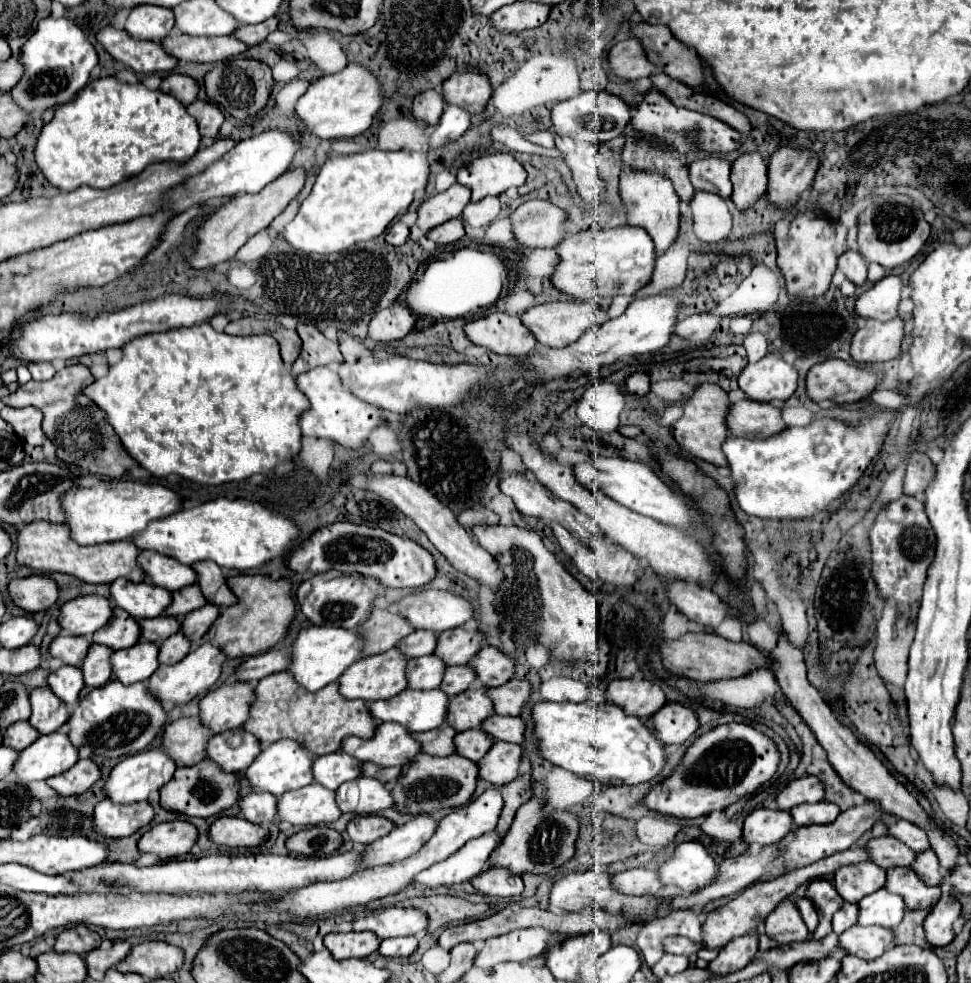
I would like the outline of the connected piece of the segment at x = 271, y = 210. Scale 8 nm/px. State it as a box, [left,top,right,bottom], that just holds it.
[190,168,306,268]

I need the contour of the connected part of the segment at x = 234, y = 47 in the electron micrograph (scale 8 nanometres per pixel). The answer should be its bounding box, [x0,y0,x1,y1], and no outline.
[160,34,248,62]

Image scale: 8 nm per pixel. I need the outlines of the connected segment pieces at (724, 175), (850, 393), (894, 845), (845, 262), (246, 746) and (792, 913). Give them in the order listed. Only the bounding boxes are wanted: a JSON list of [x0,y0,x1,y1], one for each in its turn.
[[690,158,732,198],[806,358,880,404],[866,836,916,868],[838,250,866,286],[206,728,258,772],[766,900,808,944]]

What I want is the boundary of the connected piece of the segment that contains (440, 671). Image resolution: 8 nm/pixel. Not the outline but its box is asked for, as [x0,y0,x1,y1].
[406,654,446,690]

